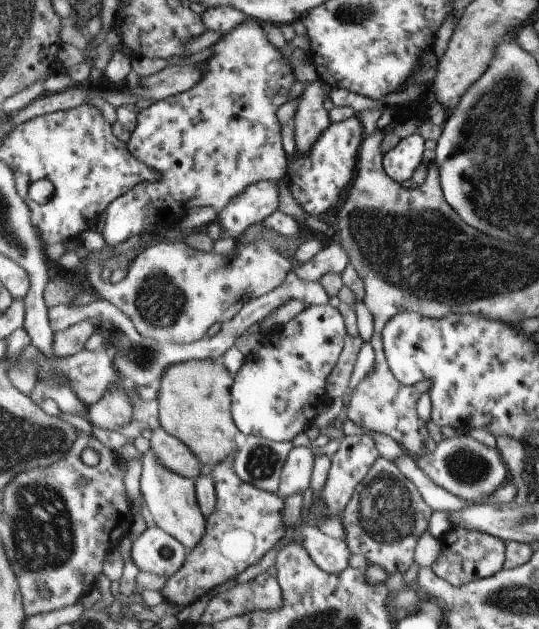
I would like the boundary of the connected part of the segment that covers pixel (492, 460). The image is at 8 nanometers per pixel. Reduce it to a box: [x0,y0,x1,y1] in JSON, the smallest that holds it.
[415,433,508,500]

